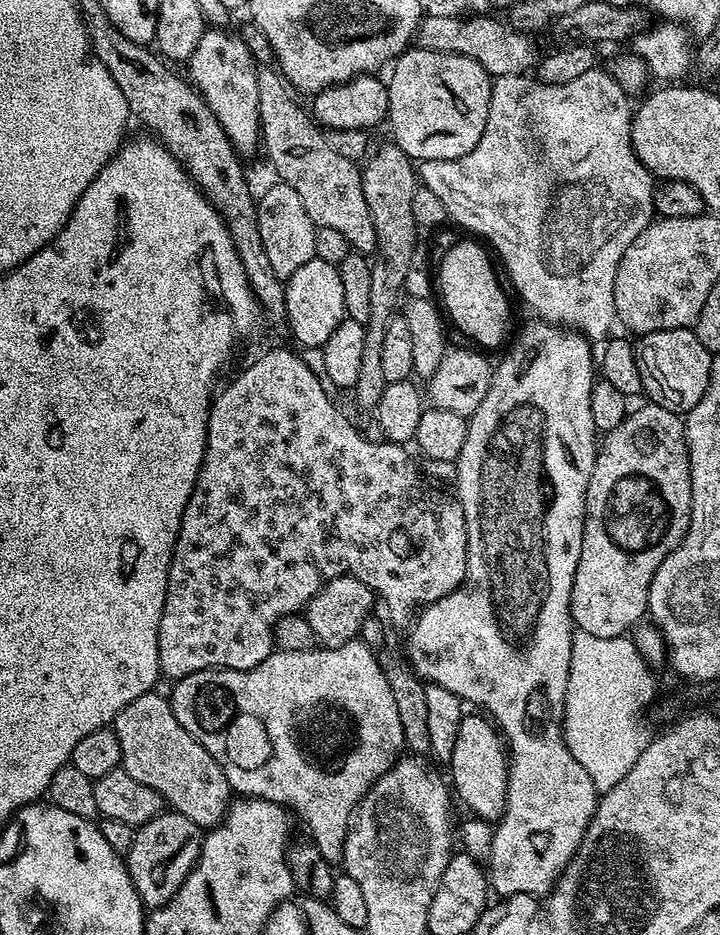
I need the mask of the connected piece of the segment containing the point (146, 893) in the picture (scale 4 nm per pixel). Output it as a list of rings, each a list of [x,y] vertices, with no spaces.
[[[165,810],[136,828],[136,837],[126,853],[126,863],[145,909],[161,908],[174,898],[174,894],[178,894],[182,882],[186,882],[200,856],[201,843],[202,829],[181,812]]]

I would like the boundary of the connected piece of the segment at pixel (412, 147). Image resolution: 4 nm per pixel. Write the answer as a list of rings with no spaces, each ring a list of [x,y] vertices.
[[[419,46],[409,47],[408,51],[397,56],[391,65],[392,77],[387,77],[388,118],[392,124],[391,139],[414,162],[422,160],[453,160],[470,154],[486,130],[486,118],[490,114],[493,77],[474,58],[462,54],[446,54],[426,50]]]

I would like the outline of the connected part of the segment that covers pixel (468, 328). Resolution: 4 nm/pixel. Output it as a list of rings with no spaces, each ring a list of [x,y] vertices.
[[[457,239],[455,246],[438,265],[438,300],[440,296],[439,303],[451,327],[453,324],[468,339],[465,341],[489,350],[498,347],[508,332],[508,296],[496,277],[497,265],[489,249],[483,243],[472,240]]]

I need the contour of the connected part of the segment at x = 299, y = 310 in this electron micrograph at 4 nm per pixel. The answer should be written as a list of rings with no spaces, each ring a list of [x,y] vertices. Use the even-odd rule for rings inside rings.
[[[314,259],[306,262],[306,266],[294,270],[294,274],[286,281],[284,293],[288,315],[287,331],[292,332],[298,343],[316,350],[323,349],[330,334],[334,334],[334,330],[338,330],[338,326],[346,318],[339,267],[325,260]]]

